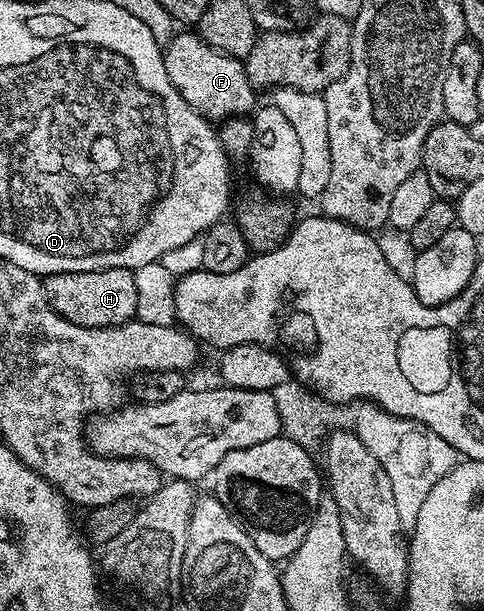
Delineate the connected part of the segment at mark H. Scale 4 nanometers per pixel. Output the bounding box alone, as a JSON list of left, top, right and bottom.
[42,269,136,327]

